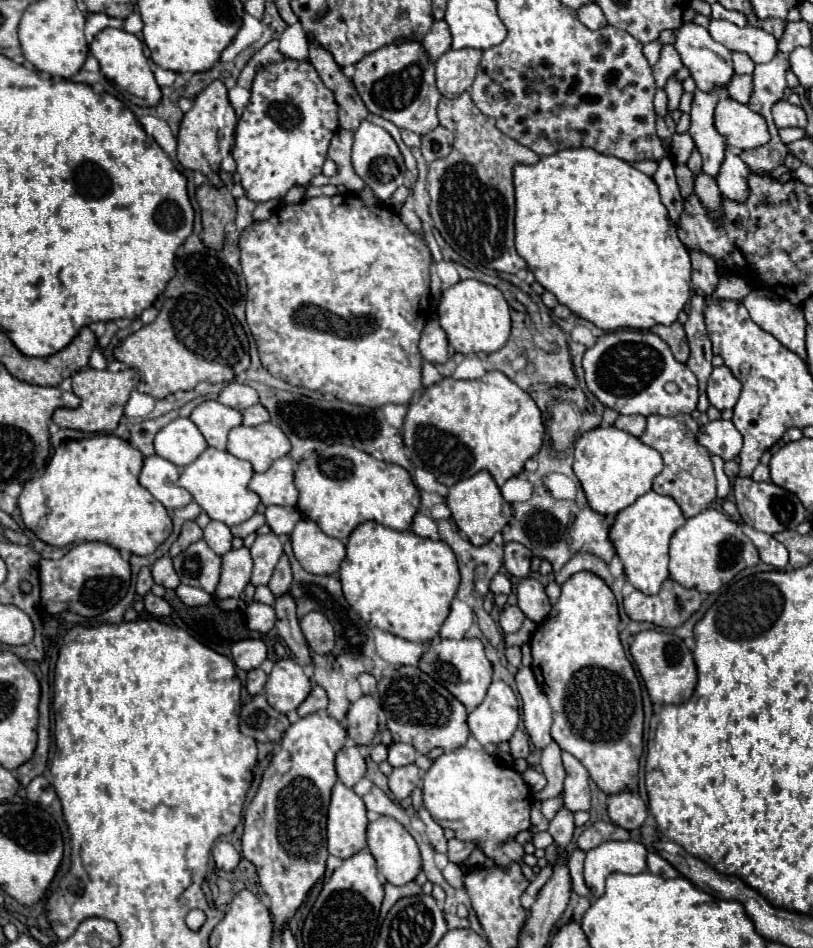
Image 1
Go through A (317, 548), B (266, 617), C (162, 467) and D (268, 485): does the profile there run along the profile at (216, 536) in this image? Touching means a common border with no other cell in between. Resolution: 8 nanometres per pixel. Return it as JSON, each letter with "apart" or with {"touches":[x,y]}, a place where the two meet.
{"A":"apart","B":"apart","C":"apart","D":"apart"}

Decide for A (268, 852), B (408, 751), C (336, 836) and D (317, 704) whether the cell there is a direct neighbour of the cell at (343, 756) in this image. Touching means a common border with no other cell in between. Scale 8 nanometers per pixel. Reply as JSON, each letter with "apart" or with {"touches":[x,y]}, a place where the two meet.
{"A":{"touches":[334,761]},"B":"apart","C":{"touches":[344,784]},"D":"apart"}

